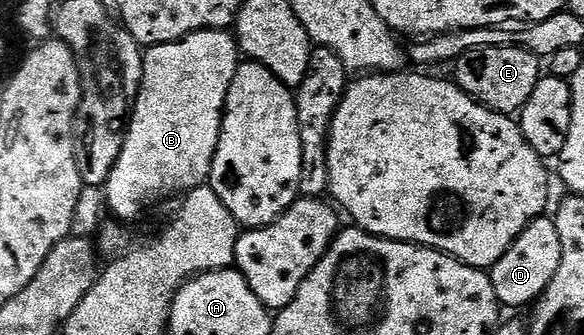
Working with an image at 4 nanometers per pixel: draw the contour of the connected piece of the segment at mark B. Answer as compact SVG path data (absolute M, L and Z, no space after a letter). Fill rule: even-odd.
M202 29L183 37L180 41L170 41L164 45L152 45L144 52L143 78L141 79L139 94L135 100L135 110L132 111L131 119L127 122L127 134L125 135L125 143L121 147L121 155L117 155L117 163L113 163L113 171L109 171L109 179L105 186L105 205L114 220L120 223L135 221L146 209L153 208L162 197L175 197L178 193L186 195L198 185L208 184L213 167L213 155L217 151L219 132L223 126L223 109L227 106L227 92L233 83L233 75L239 64L241 64L239 46L234 36L222 29Z

